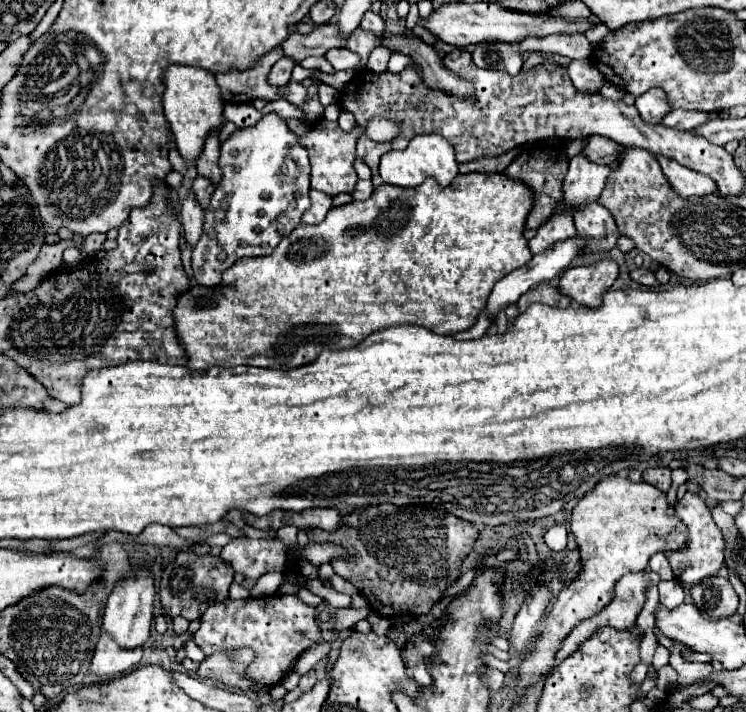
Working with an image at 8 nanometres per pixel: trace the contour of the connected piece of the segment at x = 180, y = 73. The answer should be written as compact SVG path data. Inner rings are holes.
M169 65L165 69L163 77L163 109L165 117L171 123L171 131L177 141L177 149L185 159L197 159L201 153L201 143L205 141L205 135L209 131L221 129L225 123L223 113L223 101L219 87L215 83L215 75L211 71L205 71L201 67L189 67L189 65Z

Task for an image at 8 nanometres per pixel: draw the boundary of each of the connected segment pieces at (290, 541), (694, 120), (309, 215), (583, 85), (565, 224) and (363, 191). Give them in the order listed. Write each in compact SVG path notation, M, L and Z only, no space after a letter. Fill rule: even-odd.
M284 526L276 530L275 537L279 537L285 545L294 545L297 543L298 528L294 526Z
M671 109L661 119L661 125L673 127L673 129L681 129L681 131L689 131L689 129L697 127L697 123L705 123L705 121L707 121L707 113L687 111L687 109Z
M311 189L309 193L311 197L311 209L303 215L303 223L321 223L327 215L327 211L333 207L333 195L327 195L323 191L317 191L317 189Z
M571 61L567 71L577 91L597 93L605 85L605 77L591 61Z
M559 203L553 215L537 229L535 237L529 239L529 249L535 255L543 247L549 247L549 243L555 243L557 239L569 239L569 235L575 235L575 233L577 229L575 229L571 211Z
M359 179L357 185L355 185L355 191L351 193L351 197L353 197L355 201L363 201L363 199L369 199L369 197L371 197L371 191L373 191L373 183Z

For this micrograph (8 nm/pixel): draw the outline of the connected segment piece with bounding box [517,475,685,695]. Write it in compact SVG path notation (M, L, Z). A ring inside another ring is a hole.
M609 475L609 479L599 481L593 491L579 499L573 509L571 531L581 549L583 571L571 585L561 589L553 611L547 615L545 627L541 629L541 637L535 639L525 655L519 667L517 695L523 695L525 689L539 681L545 669L551 667L553 657L569 631L611 601L613 587L625 573L643 571L653 553L673 551L673 547L685 543L685 527L677 523L671 505L665 501L665 493L645 481L633 483L629 477L621 475Z

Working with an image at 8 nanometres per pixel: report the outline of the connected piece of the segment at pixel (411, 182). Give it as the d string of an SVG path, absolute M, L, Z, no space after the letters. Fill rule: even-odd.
M417 135L407 149L403 151L389 151L387 155L381 157L379 173L385 183L389 185L399 185L399 187L417 187L423 179L433 177L441 187L449 185L457 175L459 175L459 165L455 161L455 151L453 147L441 139L439 135Z

